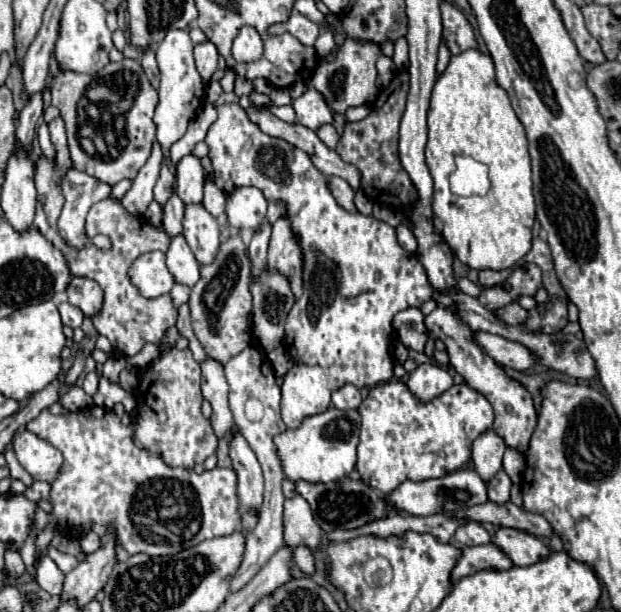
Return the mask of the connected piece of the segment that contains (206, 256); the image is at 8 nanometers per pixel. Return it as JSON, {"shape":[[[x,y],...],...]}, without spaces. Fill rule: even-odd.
{"shape":[[[201,203],[185,205],[183,237],[187,239],[195,259],[205,265],[213,261],[213,253],[217,253],[219,223]]]}

